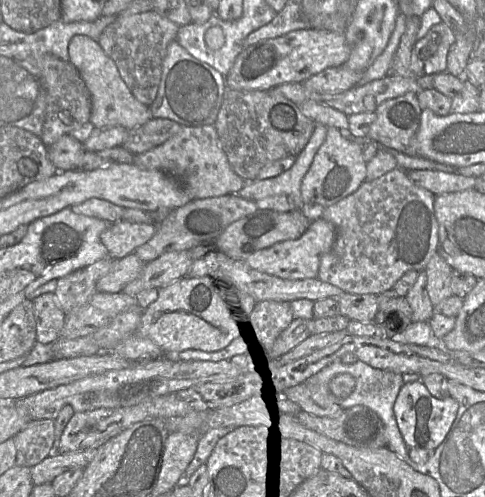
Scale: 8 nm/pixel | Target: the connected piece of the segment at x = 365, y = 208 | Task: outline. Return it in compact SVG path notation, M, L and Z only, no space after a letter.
M396 168L382 177L372 180L364 181L359 189L351 195L345 197L334 205L325 208L322 218L332 223L336 229L336 239L331 250L324 254L320 260L320 266L317 278L323 282L336 286L350 294L372 294L379 296L380 294L394 288L395 283L408 271L423 271L425 270L428 262L438 249L438 230L439 225L434 213L435 195L429 190L416 185L410 180L405 170Z

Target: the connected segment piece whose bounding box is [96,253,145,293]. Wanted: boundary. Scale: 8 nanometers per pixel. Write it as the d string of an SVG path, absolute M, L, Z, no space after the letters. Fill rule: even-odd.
M135 253L113 260L110 271L97 281L97 292L121 292L128 283L141 274L144 266L145 263Z

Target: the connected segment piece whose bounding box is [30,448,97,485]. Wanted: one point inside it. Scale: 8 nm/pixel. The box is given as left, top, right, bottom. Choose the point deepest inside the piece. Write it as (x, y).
(58, 461)

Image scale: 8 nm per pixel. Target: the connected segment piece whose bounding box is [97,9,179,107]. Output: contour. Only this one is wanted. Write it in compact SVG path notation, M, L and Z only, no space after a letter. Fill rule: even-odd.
M126 9L103 30L97 41L115 63L121 78L134 97L146 106L150 107L157 96L167 47L176 39L178 29L178 24L155 10L135 13Z

